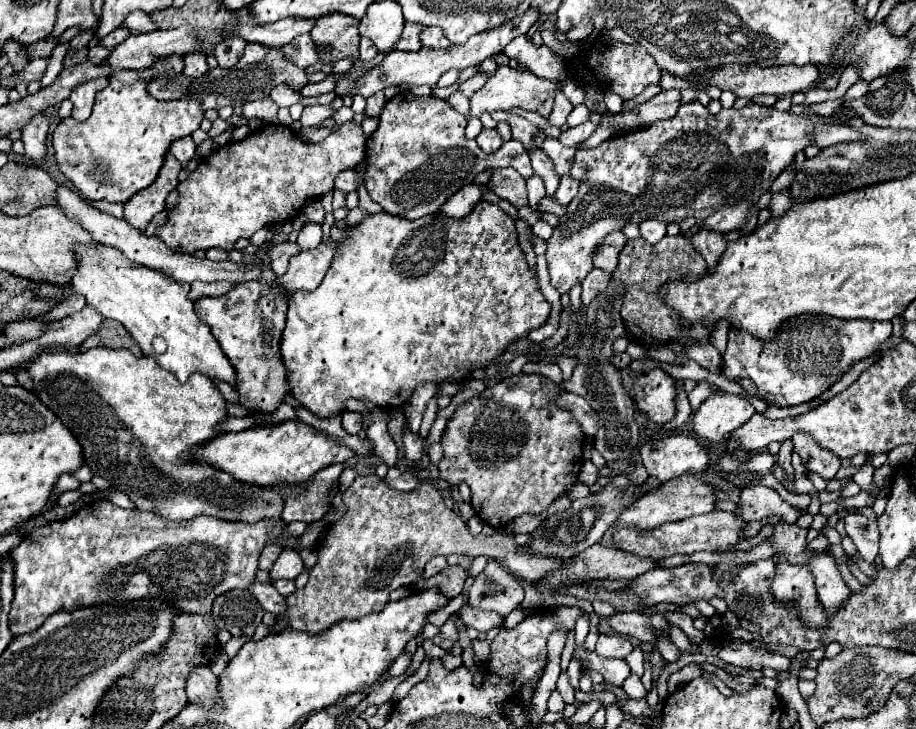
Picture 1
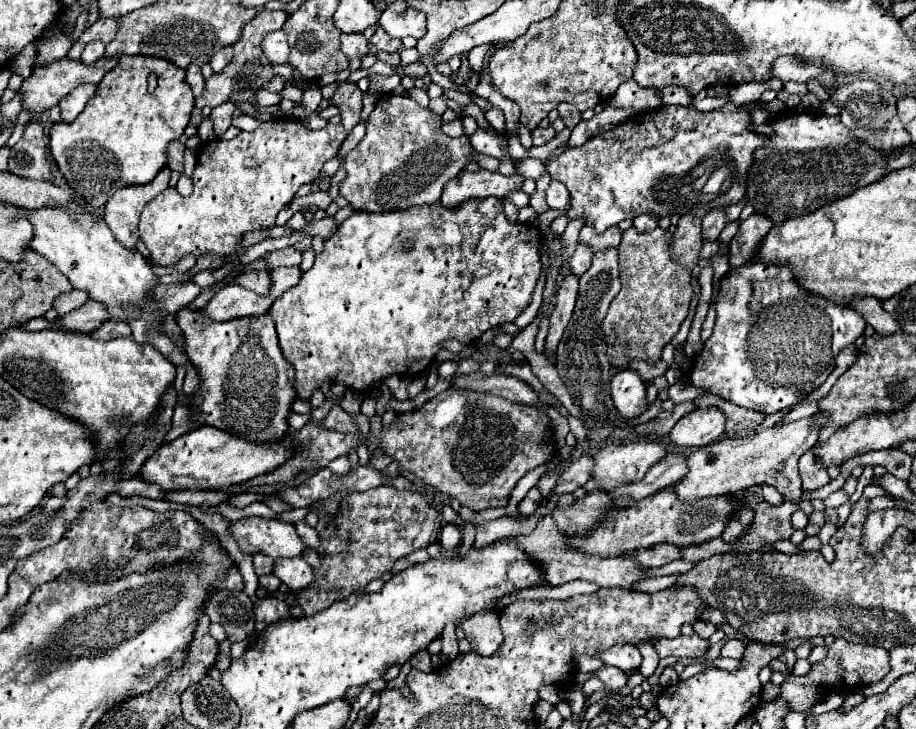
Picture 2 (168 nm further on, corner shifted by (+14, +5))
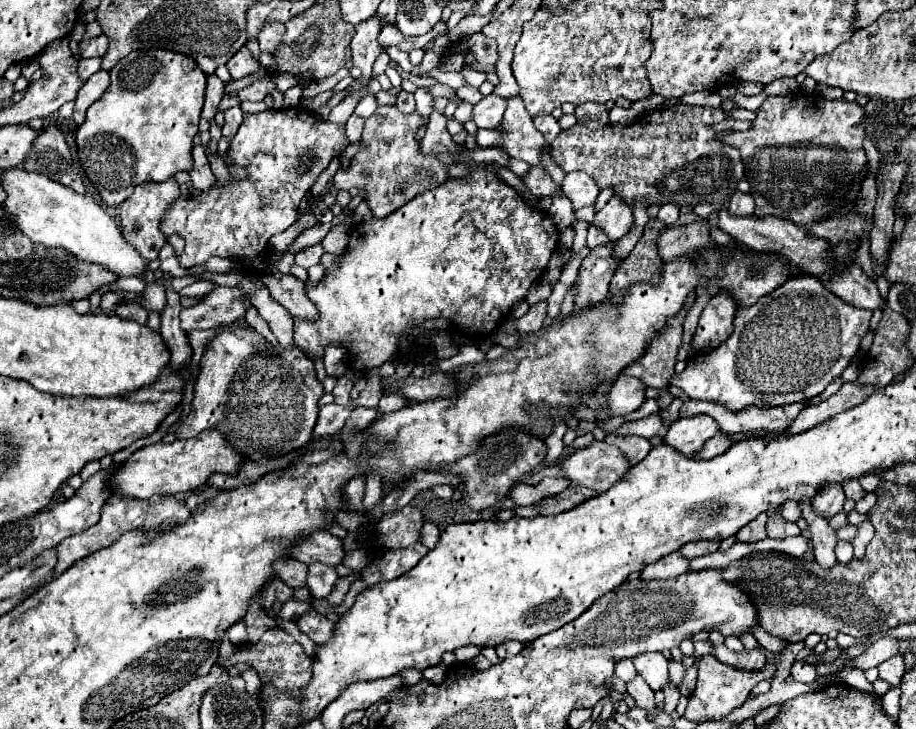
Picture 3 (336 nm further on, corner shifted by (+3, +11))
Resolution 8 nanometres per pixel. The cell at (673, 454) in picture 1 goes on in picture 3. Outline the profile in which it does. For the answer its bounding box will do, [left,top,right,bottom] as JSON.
[563,442,631,494]

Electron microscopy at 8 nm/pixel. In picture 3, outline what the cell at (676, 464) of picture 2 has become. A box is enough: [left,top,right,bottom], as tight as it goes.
[695,432,733,460]

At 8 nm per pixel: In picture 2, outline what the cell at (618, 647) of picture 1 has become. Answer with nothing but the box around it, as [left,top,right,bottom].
[600,644,642,672]

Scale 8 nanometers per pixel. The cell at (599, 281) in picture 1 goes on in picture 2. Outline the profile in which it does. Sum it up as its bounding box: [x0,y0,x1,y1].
[570,242,594,276]

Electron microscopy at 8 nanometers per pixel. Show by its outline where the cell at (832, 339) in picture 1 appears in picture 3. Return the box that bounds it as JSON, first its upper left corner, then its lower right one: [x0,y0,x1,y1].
[671,274,869,412]

